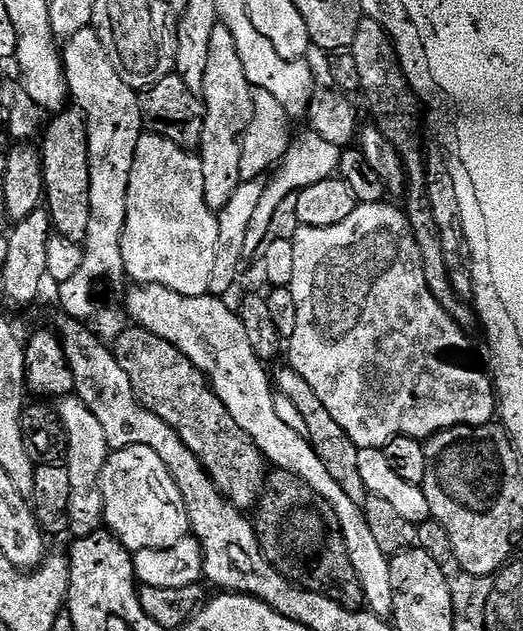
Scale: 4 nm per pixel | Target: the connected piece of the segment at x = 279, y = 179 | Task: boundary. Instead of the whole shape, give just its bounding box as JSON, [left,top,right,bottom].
[243,130,342,258]

